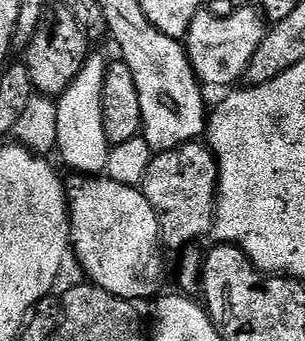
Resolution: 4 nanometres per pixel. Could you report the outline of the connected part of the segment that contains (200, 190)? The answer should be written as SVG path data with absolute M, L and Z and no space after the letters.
M202 141L158 151L145 172L141 189L157 216L159 237L168 251L182 251L187 248L182 246L212 233L219 192L219 162L210 146Z

